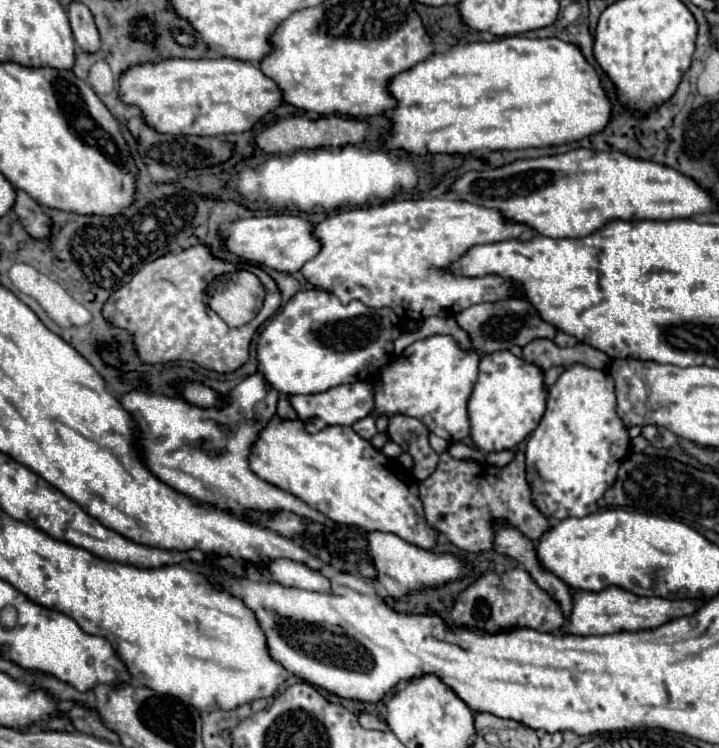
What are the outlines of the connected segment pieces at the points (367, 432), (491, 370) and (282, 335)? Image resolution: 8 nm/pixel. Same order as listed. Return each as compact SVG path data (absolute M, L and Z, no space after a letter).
M368 415L368 417L364 417L364 419L360 419L360 421L356 421L354 425L352 425L352 429L362 437L362 439L372 439L374 435L376 435L376 425L374 425L374 417L372 415Z
M496 351L482 357L480 375L468 399L470 437L472 443L484 453L498 453L514 449L522 443L542 419L546 411L544 373L524 359L514 357L510 351Z
M320 289L298 291L280 313L266 323L258 337L258 371L282 395L314 395L344 383L370 379L388 363L394 351L400 319L390 309L372 309L360 301L342 305L332 293Z

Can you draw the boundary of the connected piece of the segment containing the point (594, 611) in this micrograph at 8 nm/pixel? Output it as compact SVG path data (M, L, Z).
M606 587L602 591L582 591L582 589L570 589L574 607L570 617L566 619L564 627L560 627L562 633L574 633L574 635L606 635L606 633L618 633L618 631L642 631L642 629L654 629L670 619L678 619L684 615L692 615L698 607L694 601L670 601L660 597L638 597L622 587Z

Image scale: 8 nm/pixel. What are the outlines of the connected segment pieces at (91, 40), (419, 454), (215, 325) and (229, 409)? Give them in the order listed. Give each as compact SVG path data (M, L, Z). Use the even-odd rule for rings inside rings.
M72 1L66 13L70 19L70 27L72 27L76 45L82 51L90 51L90 53L98 51L100 35L98 35L98 29L96 29L96 23L94 23L90 9L80 1Z
M394 415L390 417L388 435L394 443L398 443L406 453L414 459L414 477L418 481L424 481L438 465L438 455L432 451L428 443L430 431L420 423L418 419L406 417L406 415Z
M192 247L180 253L164 255L144 265L130 283L120 287L102 307L104 319L132 333L134 349L142 363L192 361L216 373L232 373L248 361L250 341L256 329L280 307L280 291L268 289L258 315L242 325L228 327L206 303L206 287L212 279L232 271L234 265L214 257L208 247Z
M254 373L236 385L218 407L196 407L184 399L170 399L150 391L130 391L120 397L120 403L136 419L140 427L142 459L160 481L204 505L212 505L238 517L248 517L252 511L292 511L310 523L320 523L332 531L322 549L330 555L344 555L354 573L372 581L376 579L378 571L368 555L368 539L362 529L334 523L292 493L252 475L252 469L248 467L252 443L256 443L260 431L276 415L278 403L278 393L264 383L260 373ZM206 411L218 411L222 421L206 419ZM340 545L344 545L344 549Z

